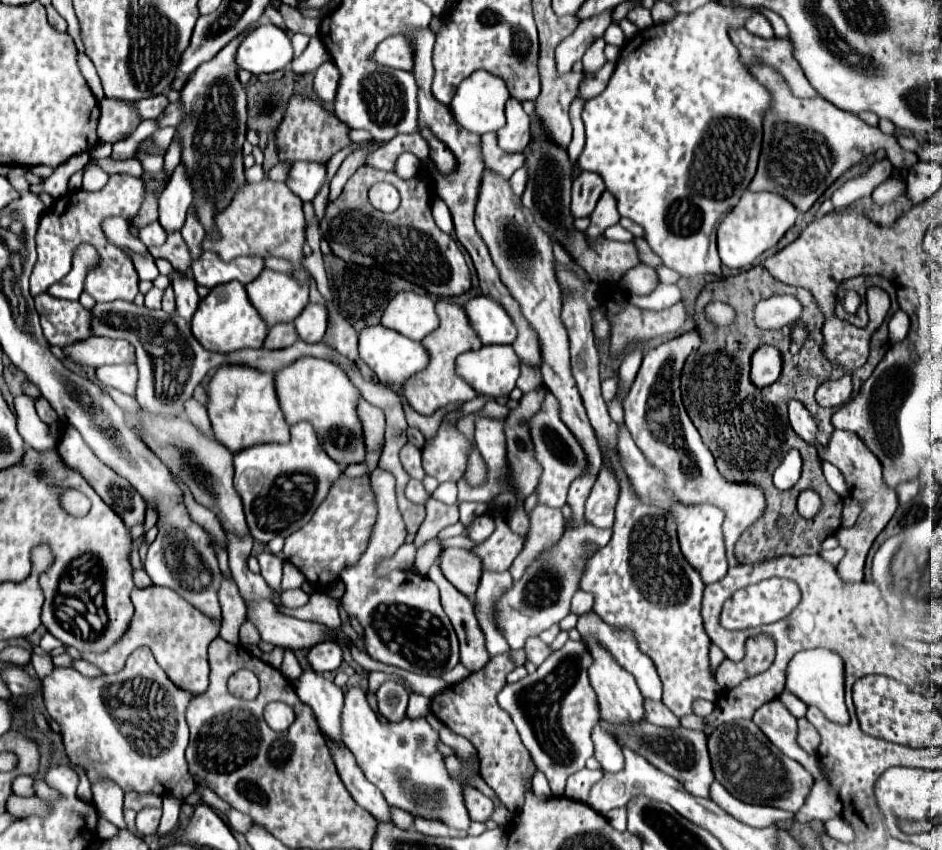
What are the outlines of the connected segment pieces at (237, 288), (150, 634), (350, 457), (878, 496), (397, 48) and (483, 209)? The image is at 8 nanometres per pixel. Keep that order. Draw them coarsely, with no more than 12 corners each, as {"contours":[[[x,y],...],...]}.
{"contours":[[[237,280],[211,288],[191,330],[203,348],[261,348],[269,326]],[[135,588],[127,632],[81,652],[103,674],[149,646],[191,694],[209,686],[207,646],[219,634],[171,588]],[[329,360],[277,372],[289,424],[341,466],[365,460],[361,392]],[[835,430],[823,460],[863,506],[837,530],[841,580],[863,581],[873,540],[899,506],[883,466],[853,432]],[[403,36],[385,38],[371,60],[411,70],[413,52]],[[485,170],[475,226],[543,348],[543,384],[589,452],[573,520],[603,466],[569,366],[549,236]]]}

